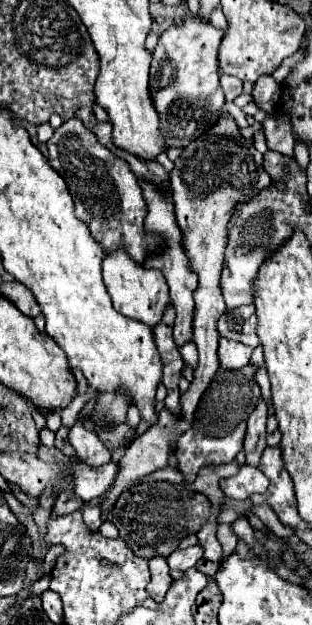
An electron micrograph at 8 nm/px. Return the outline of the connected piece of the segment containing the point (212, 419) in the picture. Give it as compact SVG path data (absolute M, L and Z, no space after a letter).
M247 365L243 369L219 369L203 393L195 415L193 415L193 425L187 429L179 439L177 439L177 449L175 449L175 459L177 467L183 471L185 479L193 479L201 467L205 465L221 465L221 463L231 463L233 457L243 449L243 439L245 439L245 429L247 429L247 419L257 407L257 401L261 397L259 385L255 381L257 365Z

